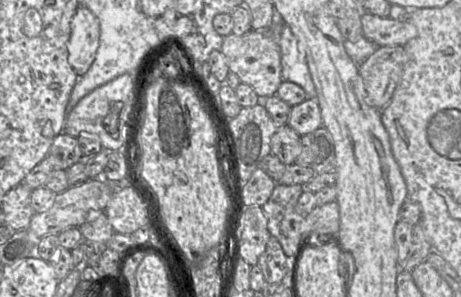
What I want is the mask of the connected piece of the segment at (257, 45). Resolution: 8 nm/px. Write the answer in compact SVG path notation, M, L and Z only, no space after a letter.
M271 30L255 31L237 36L232 33L224 37L220 49L228 61L230 71L237 74L242 83L250 85L260 97L276 95L283 81L280 46Z

